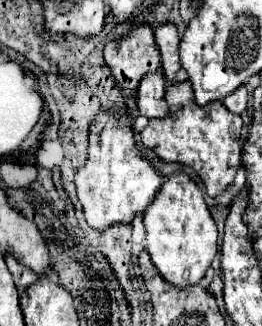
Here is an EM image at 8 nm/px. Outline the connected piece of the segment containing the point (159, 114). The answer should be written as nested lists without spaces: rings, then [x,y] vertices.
[[[160,70],[146,74],[140,80],[140,86],[136,92],[138,112],[142,116],[146,116],[148,120],[164,118],[168,114],[168,102],[164,100],[164,90],[166,90],[166,82],[164,82],[164,74],[160,74]]]

